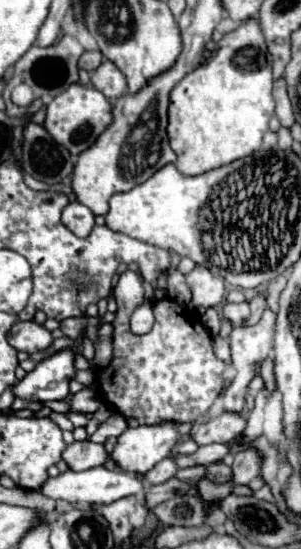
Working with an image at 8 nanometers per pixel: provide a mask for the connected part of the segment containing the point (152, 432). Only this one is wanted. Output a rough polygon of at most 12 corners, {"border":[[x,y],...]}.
{"border":[[179,422],[127,428],[113,450],[125,472],[149,472],[181,440]]}

